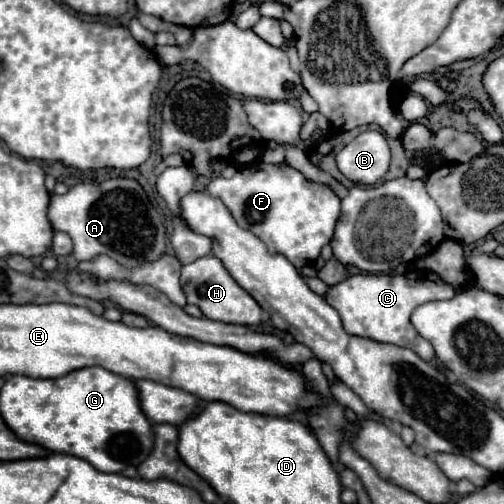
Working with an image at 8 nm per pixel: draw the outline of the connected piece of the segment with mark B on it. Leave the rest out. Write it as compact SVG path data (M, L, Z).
M366 130L336 154L338 170L352 182L376 184L390 168L390 146L382 132Z

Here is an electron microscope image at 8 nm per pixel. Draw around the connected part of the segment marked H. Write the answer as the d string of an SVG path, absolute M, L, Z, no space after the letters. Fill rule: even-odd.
M204 256L192 264L186 264L182 268L180 282L188 304L198 306L202 314L210 320L244 324L244 326L254 326L254 324L260 324L262 320L262 308L258 306L258 302L242 286L238 286L238 282L228 274L224 264L216 256Z

